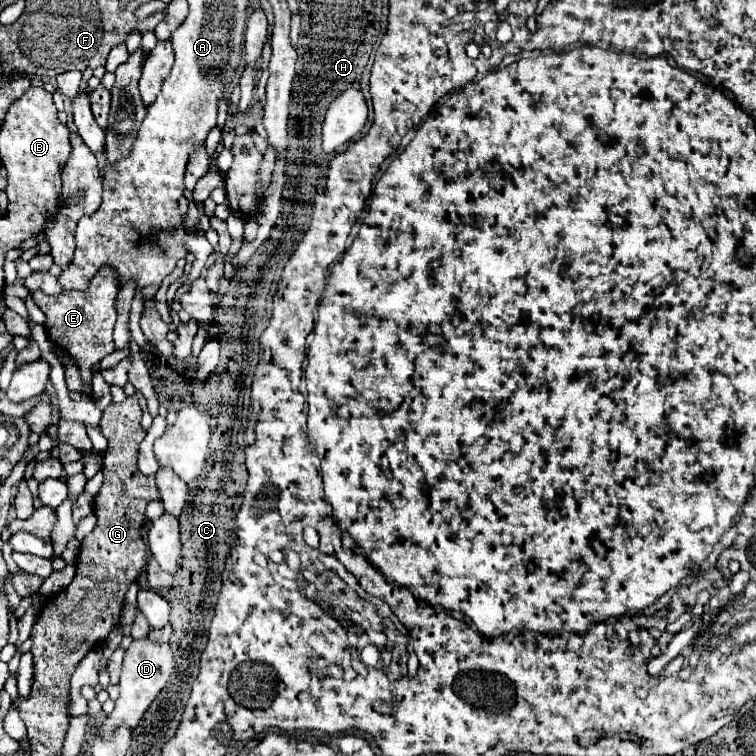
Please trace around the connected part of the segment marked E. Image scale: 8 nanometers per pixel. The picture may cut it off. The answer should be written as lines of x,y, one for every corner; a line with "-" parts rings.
102,268
90,282
86,292
64,290
58,298
44,296
42,292
34,292
34,302
46,314
46,332
48,338
70,354
80,368
80,376
84,384
92,384
92,366
98,364
106,354
116,350
114,346
114,324
116,324
116,294
118,294
118,278
112,268

